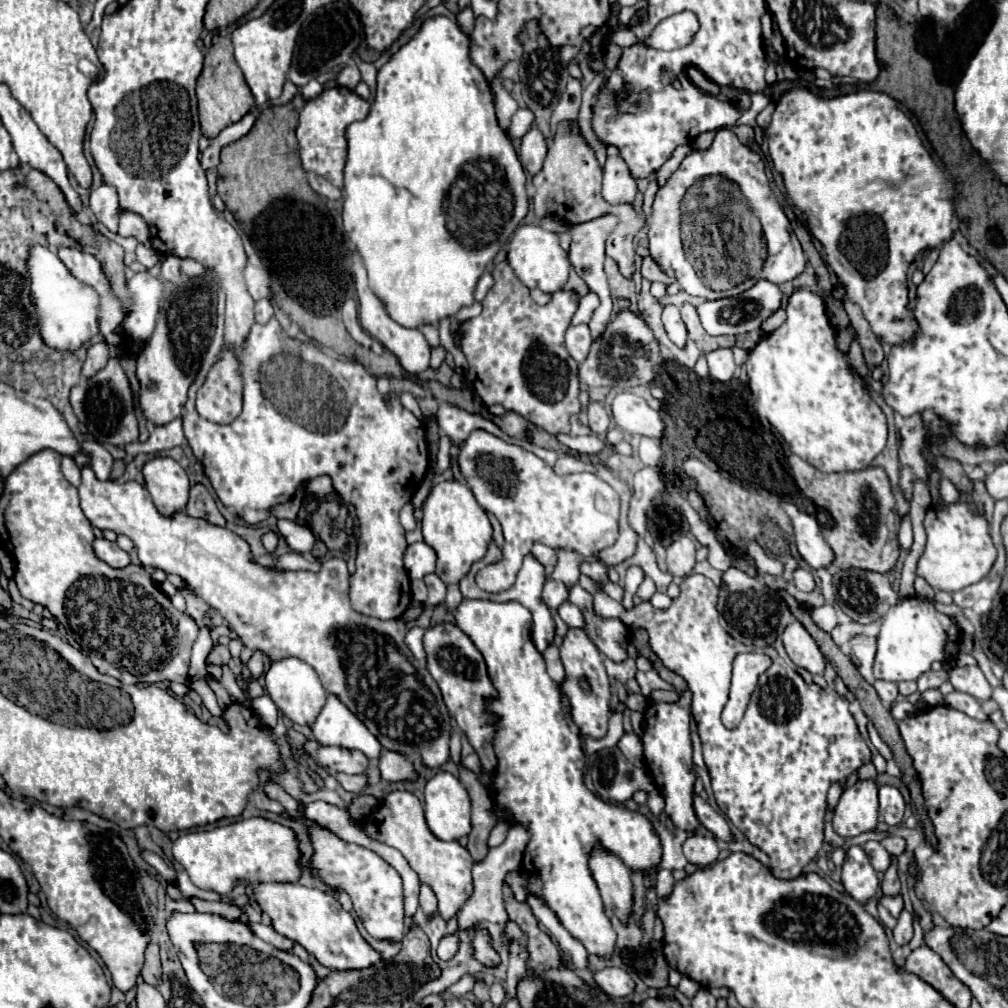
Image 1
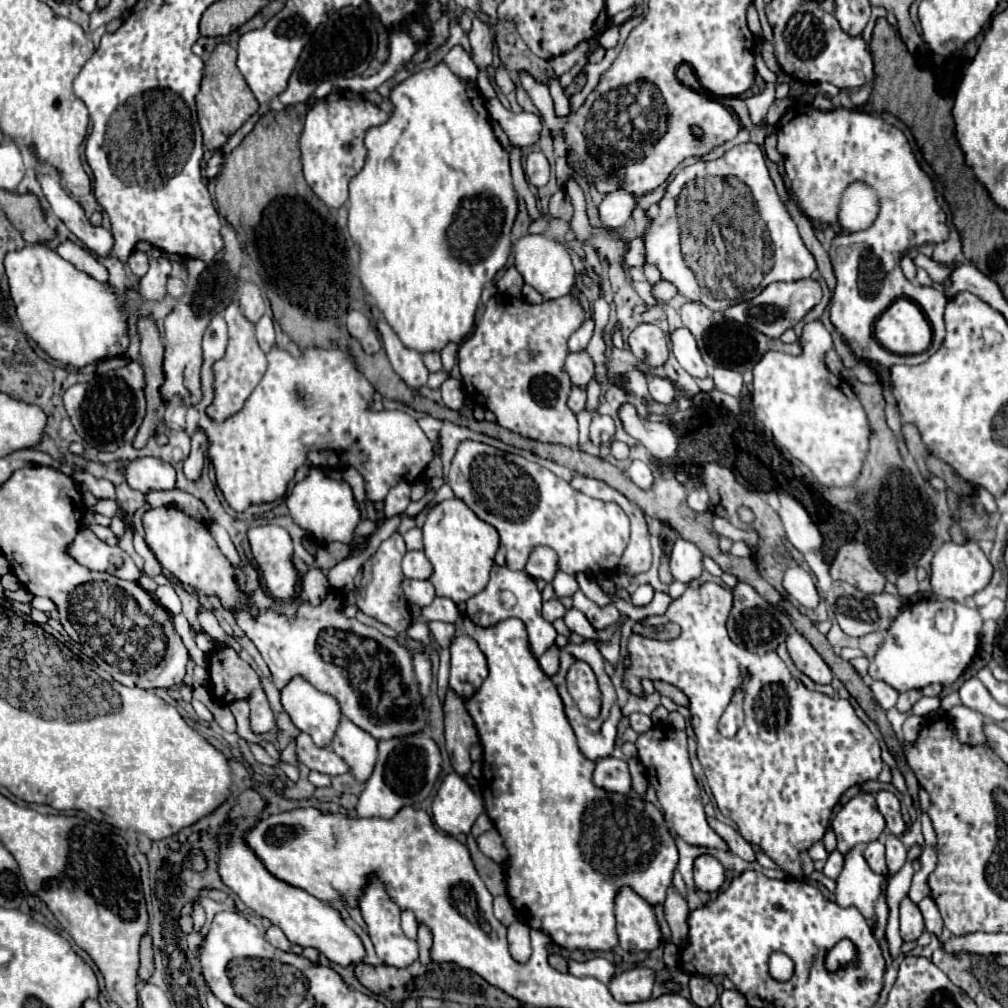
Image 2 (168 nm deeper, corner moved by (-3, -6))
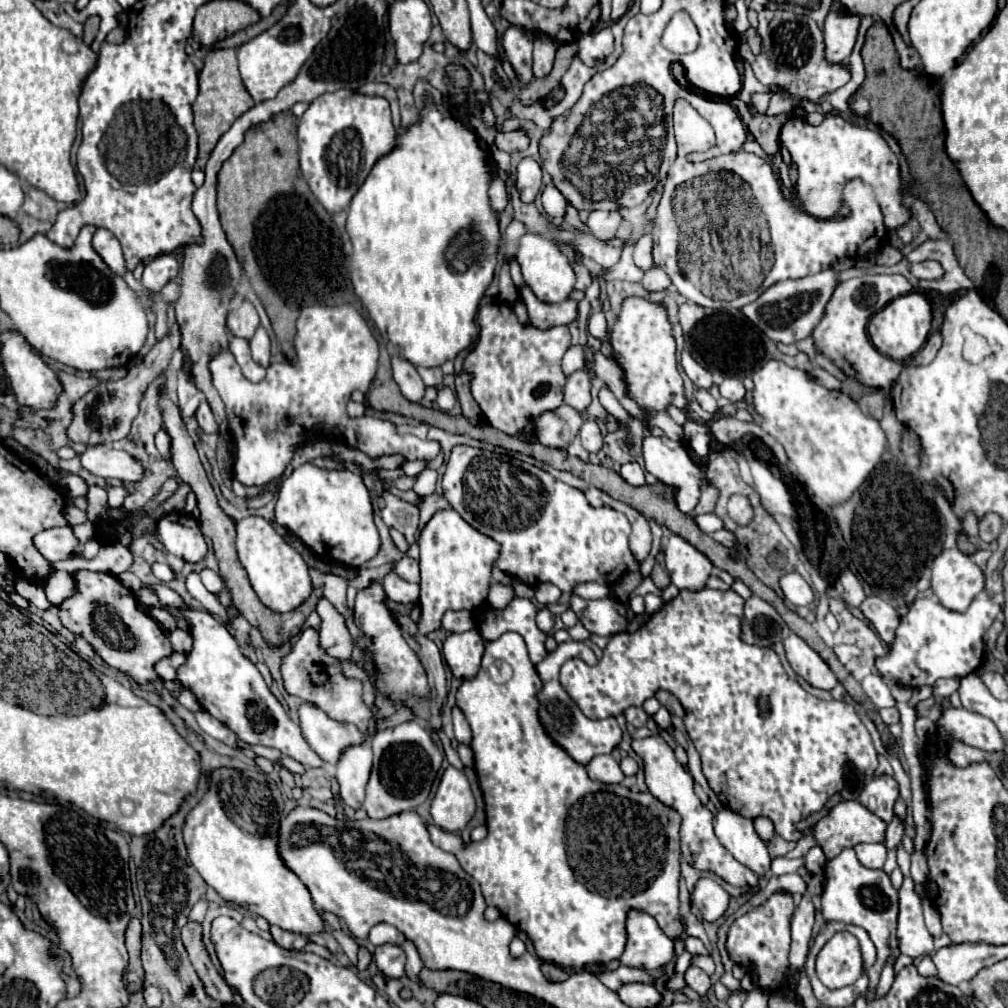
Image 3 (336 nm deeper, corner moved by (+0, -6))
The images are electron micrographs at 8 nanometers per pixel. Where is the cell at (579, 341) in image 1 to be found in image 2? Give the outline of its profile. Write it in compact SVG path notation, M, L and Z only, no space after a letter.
M587 350L569 352L565 360L565 370L569 372L573 386L583 386L583 388L589 384L589 380L595 374L595 366Z

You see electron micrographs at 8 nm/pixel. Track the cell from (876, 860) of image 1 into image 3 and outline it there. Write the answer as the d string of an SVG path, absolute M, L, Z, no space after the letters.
M856 844L856 856L866 868L882 868L886 862L886 846L884 844Z

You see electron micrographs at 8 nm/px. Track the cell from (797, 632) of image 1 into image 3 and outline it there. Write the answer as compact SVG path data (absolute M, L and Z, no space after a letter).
M790 634L784 640L784 648L786 648L786 658L792 670L798 676L802 676L808 684L812 684L814 688L822 688L822 690L832 690L838 684L828 664L800 636Z

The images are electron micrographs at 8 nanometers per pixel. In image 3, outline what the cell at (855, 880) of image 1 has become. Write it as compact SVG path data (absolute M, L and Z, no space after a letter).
M844 848L836 858L824 866L824 888L822 888L822 916L824 922L844 922L864 928L878 948L878 960L870 968L868 992L874 992L880 972L898 950L896 940L896 918L898 918L898 890L892 886L890 876L884 870L864 868L852 848Z

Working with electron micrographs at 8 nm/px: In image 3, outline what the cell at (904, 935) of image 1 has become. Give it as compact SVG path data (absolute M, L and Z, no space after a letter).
M898 850L898 866L904 872L904 884L898 890L900 896L900 914L898 914L898 948L910 958L926 956L934 950L932 935L926 930L922 904L914 892L914 882L910 878L910 854Z

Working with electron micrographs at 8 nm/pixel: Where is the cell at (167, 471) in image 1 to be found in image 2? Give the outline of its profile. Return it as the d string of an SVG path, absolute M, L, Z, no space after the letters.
M139 458L125 468L127 484L143 494L151 490L173 490L177 486L177 472L169 462L159 458Z

